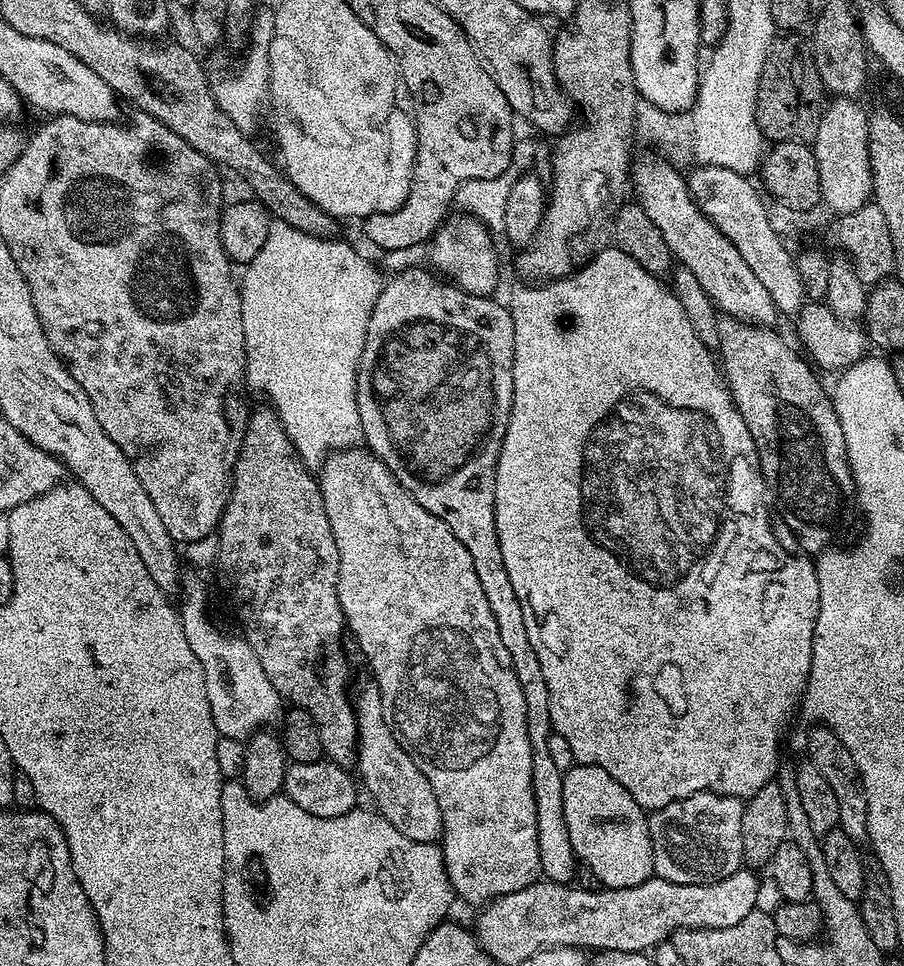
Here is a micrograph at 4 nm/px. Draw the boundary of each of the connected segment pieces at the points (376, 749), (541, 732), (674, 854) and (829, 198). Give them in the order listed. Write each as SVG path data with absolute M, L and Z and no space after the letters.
M368 682L368 685L366 685L365 688L361 690L360 704L359 704L359 700L358 700L358 703L355 705L355 710L356 710L356 727L358 729L358 751L356 754L355 763L357 765L360 764L360 776L361 777L359 776L359 779L362 781L362 784L363 784L362 779L364 779L364 784L366 787L368 787L368 792L370 795L372 795L373 802L377 804L377 805L376 804L373 804L373 805L375 805L375 807L378 809L381 816L384 816L388 819L388 821L390 822L390 826L394 826L397 830L399 830L399 832L401 832L402 834L406 834L406 838L410 838L414 842L426 842L427 844L437 843L437 841L439 841L441 839L441 837L443 837L443 834L444 834L444 827L442 826L442 810L438 810L438 798L434 798L434 790L430 790L430 782L426 782L426 774L422 774L422 770L418 770L418 766L416 765L416 763L414 763L412 761L412 756L409 754L408 751L406 751L406 749L404 749L403 746L401 746L400 743L397 742L395 734L389 730L388 723L386 723L386 721L384 721L384 711L382 710L382 694L378 690L378 686L376 685L376 683Z
M417 266L395 273L380 291L378 302L374 302L360 369L356 371L358 418L364 431L362 440L368 451L384 461L394 478L417 502L450 526L454 538L466 546L470 562L474 562L474 571L478 573L478 582L482 582L486 602L490 602L490 610L494 610L494 622L498 622L502 646L506 646L506 654L510 654L518 686L522 686L522 698L526 698L526 730L532 747L532 789L538 818L540 871L543 879L566 884L573 879L571 876L578 869L578 861L572 853L570 830L566 830L562 810L564 773L558 770L549 751L549 741L554 733L550 718L550 690L546 690L542 665L538 662L538 654L534 654L534 646L530 646L530 634L526 634L522 606L514 594L514 586L510 586L506 562L502 562L502 546L498 546L494 518L498 454L502 450L502 438L506 438L514 398L514 322L511 311L505 305L503 308L496 298L464 292L451 282L435 280L424 270Z
M706 791L655 809L648 816L655 875L679 884L709 884L741 871L744 805L736 796Z
M836 98L820 114L818 134L810 147L818 162L823 207L835 214L858 210L872 200L872 171L868 149L868 112L852 98Z

